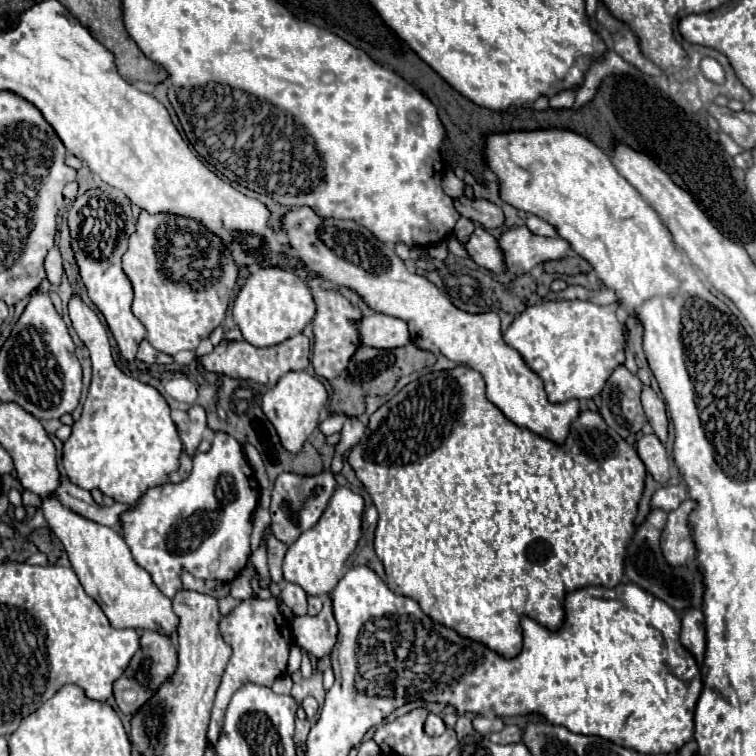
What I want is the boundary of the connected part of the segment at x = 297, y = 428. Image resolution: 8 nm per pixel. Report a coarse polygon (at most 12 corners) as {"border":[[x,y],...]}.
{"border":[[288,372],[262,396],[282,446],[300,452],[328,392]]}

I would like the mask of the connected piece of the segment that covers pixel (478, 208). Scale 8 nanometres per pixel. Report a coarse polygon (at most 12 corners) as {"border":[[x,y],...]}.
{"border":[[454,200],[456,210],[484,228],[502,228],[504,212],[488,200]]}

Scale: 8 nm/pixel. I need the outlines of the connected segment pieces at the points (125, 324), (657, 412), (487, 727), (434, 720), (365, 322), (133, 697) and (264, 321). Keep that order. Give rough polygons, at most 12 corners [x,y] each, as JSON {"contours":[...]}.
{"contours":[[[120,192],[68,210],[72,252],[128,362],[146,328],[130,310],[122,254],[136,228]],[[650,386],[642,390],[642,406],[654,434],[668,436],[664,402]],[[476,716],[472,726],[480,734],[500,732],[500,718]],[[430,714],[424,730],[428,736],[446,732],[446,724],[440,716]],[[386,314],[362,318],[364,346],[406,346],[408,324]],[[146,630],[114,682],[118,710],[134,714],[174,672],[166,634]],[[282,268],[248,276],[234,322],[274,346],[316,314],[306,282]]]}

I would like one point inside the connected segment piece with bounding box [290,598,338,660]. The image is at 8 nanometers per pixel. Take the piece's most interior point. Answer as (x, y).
(317, 635)

